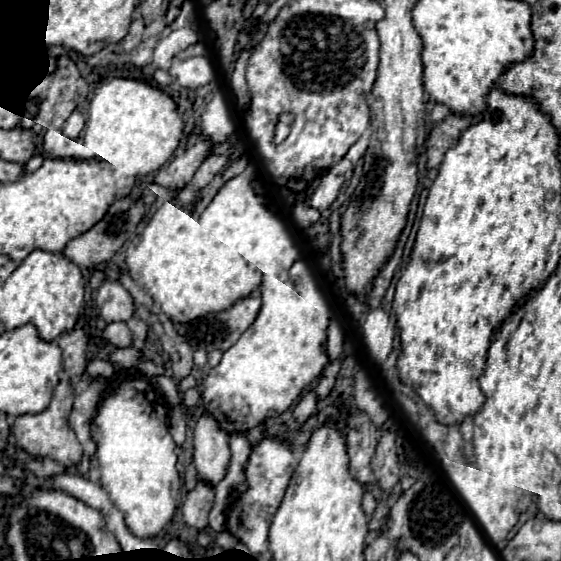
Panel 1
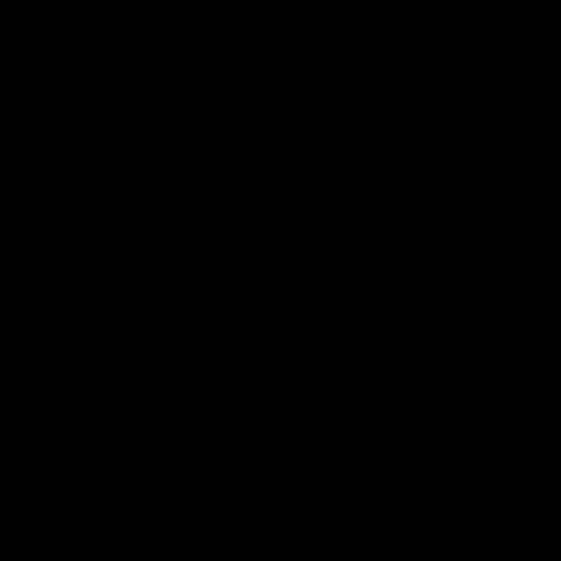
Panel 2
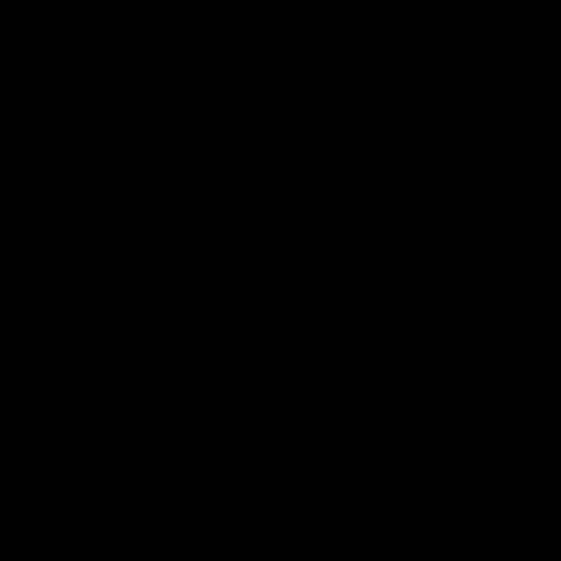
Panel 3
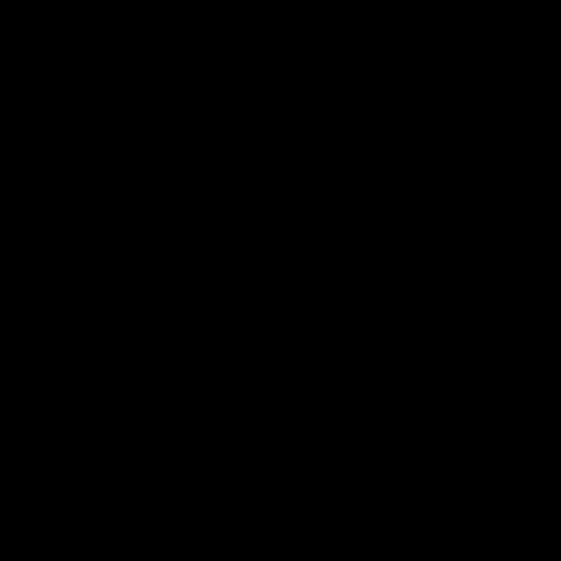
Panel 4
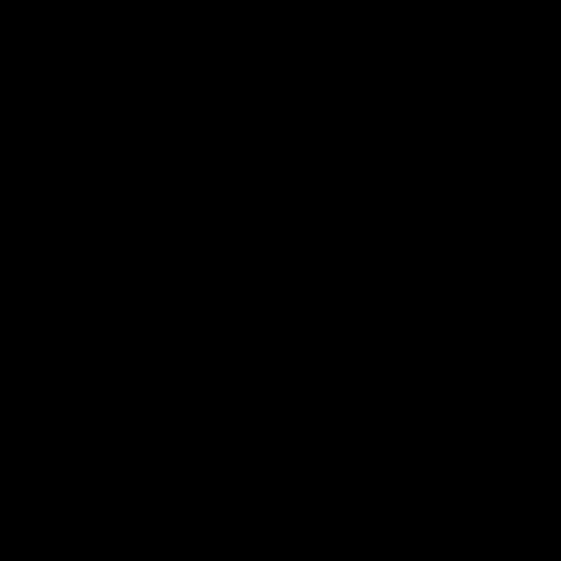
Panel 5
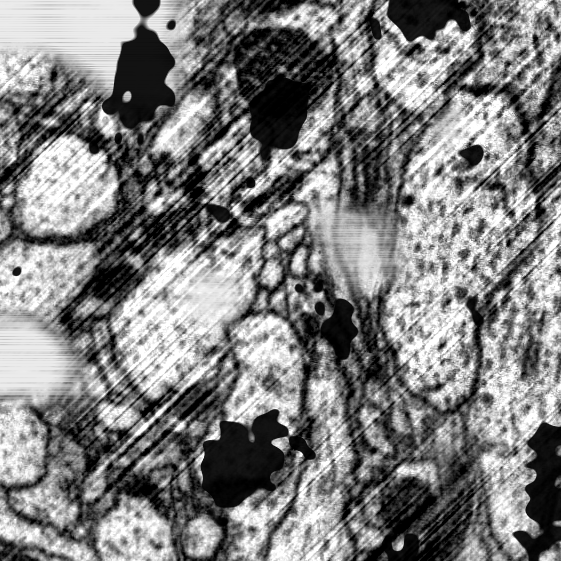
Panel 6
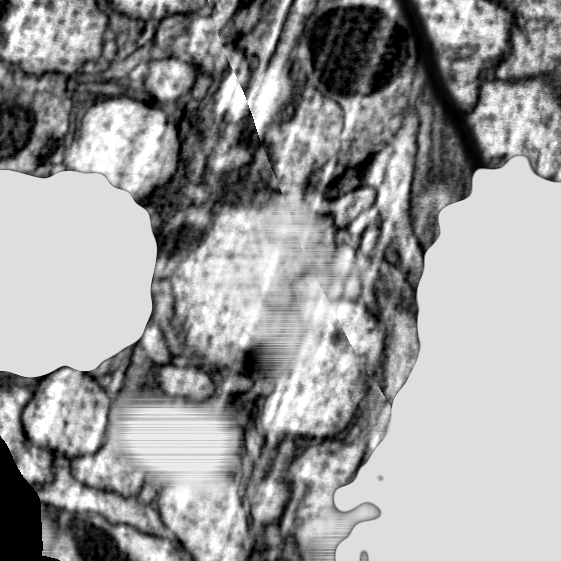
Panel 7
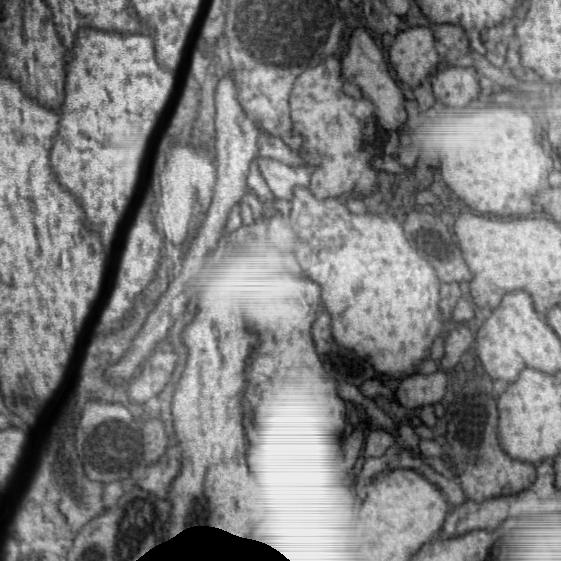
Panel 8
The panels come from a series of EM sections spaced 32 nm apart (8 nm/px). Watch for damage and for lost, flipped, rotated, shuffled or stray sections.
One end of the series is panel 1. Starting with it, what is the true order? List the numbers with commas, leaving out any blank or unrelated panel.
1, 6, 7, 8

